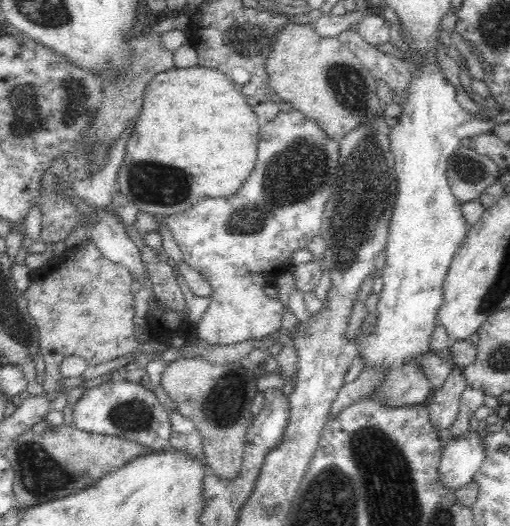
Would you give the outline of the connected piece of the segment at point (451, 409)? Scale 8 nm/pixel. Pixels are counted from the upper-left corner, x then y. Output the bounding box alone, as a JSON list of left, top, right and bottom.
[427,350,466,436]

